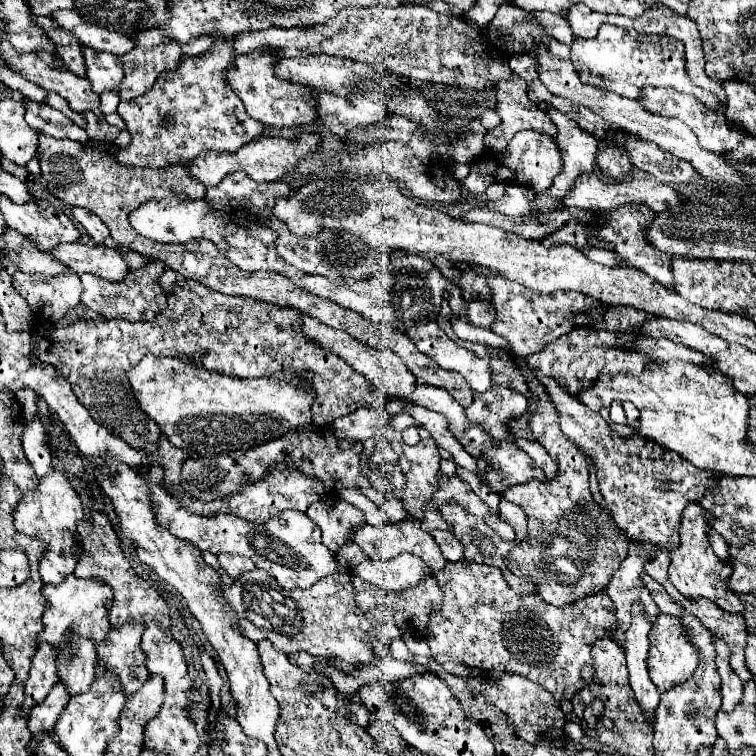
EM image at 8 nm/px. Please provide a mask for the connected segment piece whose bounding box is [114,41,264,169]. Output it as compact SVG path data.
M220 41L214 43L210 53L198 55L198 57L186 57L180 67L176 67L174 71L162 71L154 83L154 87L150 91L146 91L144 95L132 99L132 101L122 101L118 105L118 115L124 119L128 133L132 135L132 141L128 147L124 149L116 149L114 157L130 167L166 167L170 163L186 163L192 161L196 155L200 155L202 151L210 149L210 151L238 151L242 145L250 143L254 137L262 135L264 125L256 119L252 119L246 111L244 105L240 101L240 97L232 91L232 87L226 81L226 73L228 69L234 67L234 59L236 53L232 49L232 45Z

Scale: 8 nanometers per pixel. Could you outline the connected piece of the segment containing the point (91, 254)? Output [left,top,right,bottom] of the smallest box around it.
[52,243,130,281]

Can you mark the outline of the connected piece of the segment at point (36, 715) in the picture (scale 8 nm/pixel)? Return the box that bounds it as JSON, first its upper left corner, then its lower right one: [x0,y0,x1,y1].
[28,683,70,741]

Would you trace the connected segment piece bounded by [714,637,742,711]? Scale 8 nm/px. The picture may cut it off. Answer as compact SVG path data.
M714 637L714 647L716 647L716 663L718 663L718 673L722 677L722 711L732 711L732 707L736 707L736 703L740 703L740 695L742 695L742 679L734 673L734 669L730 667L730 649L728 645Z

